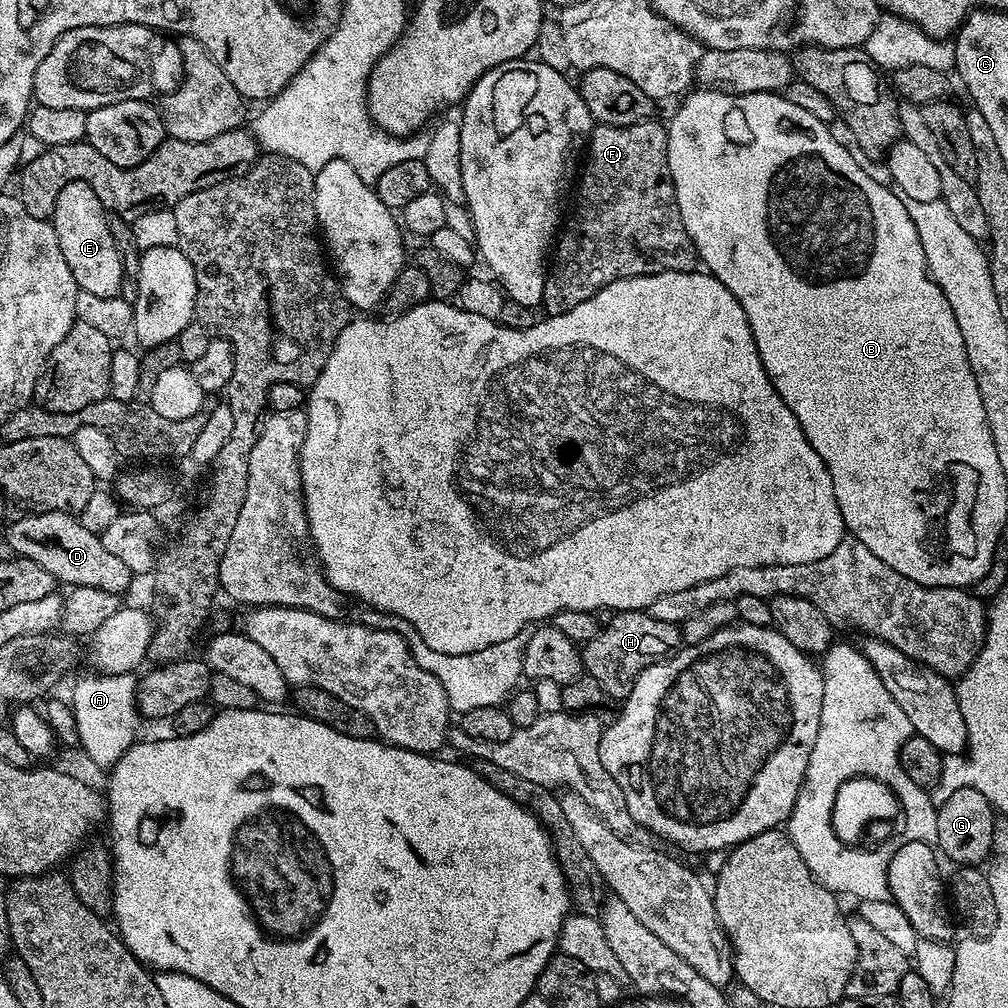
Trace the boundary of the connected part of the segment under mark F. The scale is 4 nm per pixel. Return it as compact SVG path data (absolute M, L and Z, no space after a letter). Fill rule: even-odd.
M656 118L643 120L630 126L596 124L593 127L592 135L587 137L588 161L584 164L584 173L580 176L580 189L576 192L576 213L573 214L572 221L569 222L568 226L566 224L564 228L564 231L566 230L566 248L562 249L557 255L556 253L553 255L549 272L544 278L544 303L542 308L543 311L546 310L545 313L548 316L566 314L570 310L574 310L574 306L586 302L598 290L602 290L615 280L625 280L631 276L649 276L659 272L690 272L697 267L696 248L692 244L690 234L686 234L686 226L682 222L682 214L678 210L676 191L668 165L668 129L663 123L659 124L658 120Z

